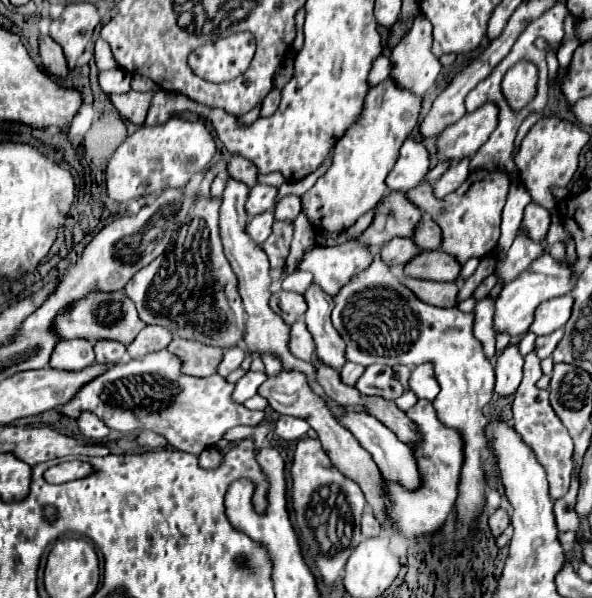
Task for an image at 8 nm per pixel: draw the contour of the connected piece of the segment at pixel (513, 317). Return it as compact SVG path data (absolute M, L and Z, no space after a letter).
M544 253L524 273L520 273L514 281L510 281L502 289L500 297L496 299L496 311L494 311L494 323L492 323L496 335L500 335L500 333L508 333L510 337L524 335L528 331L530 323L532 323L534 309L546 299L566 295L570 289L572 289L572 285L570 285L570 269L568 269L568 265L558 263L548 253Z

